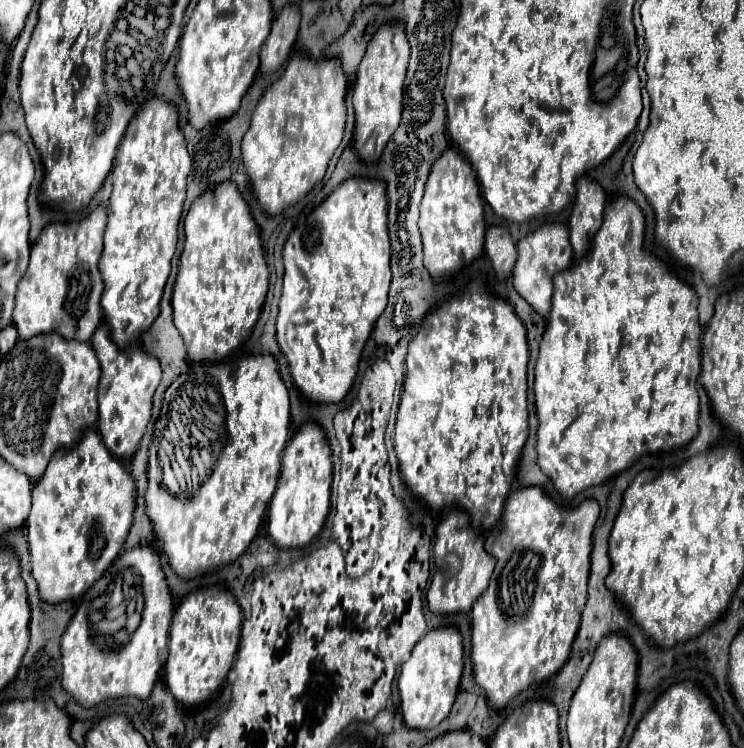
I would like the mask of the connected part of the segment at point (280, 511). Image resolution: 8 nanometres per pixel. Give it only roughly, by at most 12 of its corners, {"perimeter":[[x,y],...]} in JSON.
{"perimeter":[[305,423],[285,447],[267,533],[305,547],[329,515],[333,463]]}

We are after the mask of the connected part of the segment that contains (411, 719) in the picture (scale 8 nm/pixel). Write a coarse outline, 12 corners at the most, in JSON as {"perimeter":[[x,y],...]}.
{"perimeter":[[457,627],[429,631],[399,673],[401,717],[433,729],[463,671]]}

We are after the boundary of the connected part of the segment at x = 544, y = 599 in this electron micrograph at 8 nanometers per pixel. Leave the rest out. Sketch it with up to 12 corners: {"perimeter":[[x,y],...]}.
{"perimeter":[[507,497],[473,677],[493,711],[567,663],[599,505]]}

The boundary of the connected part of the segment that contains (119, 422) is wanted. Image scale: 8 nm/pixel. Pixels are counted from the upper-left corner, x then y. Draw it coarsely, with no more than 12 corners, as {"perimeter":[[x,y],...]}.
{"perimeter":[[91,337],[101,363],[99,433],[131,459],[151,419],[161,365]]}

